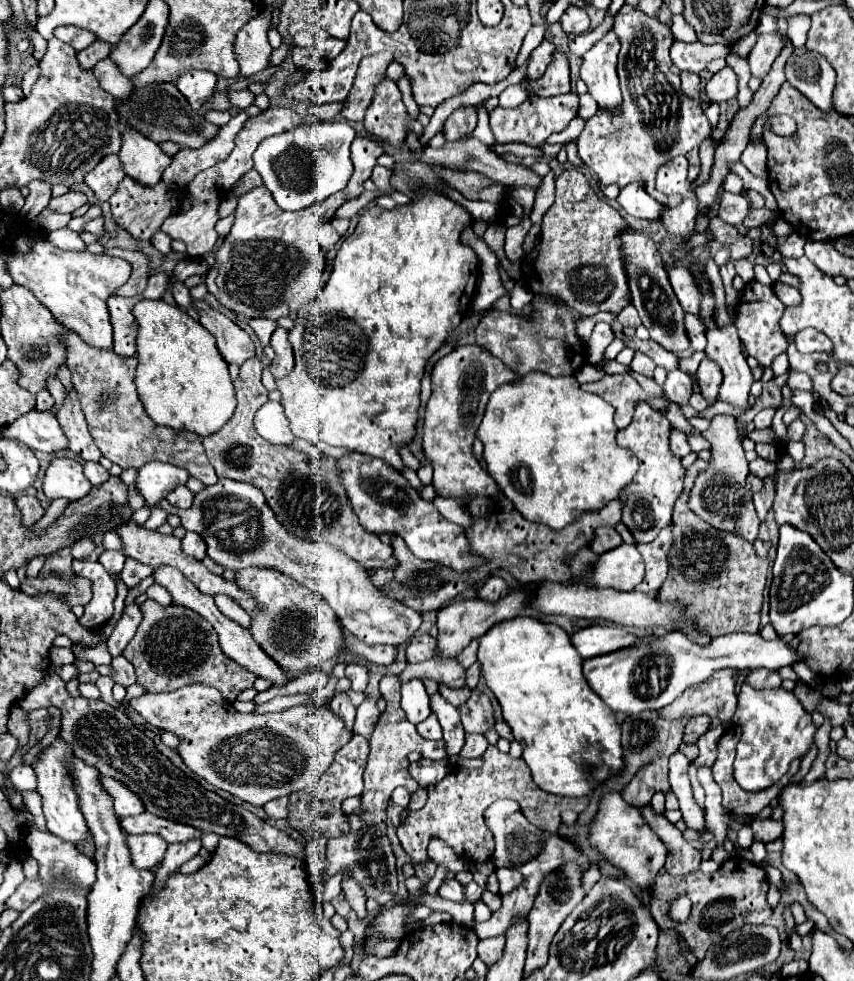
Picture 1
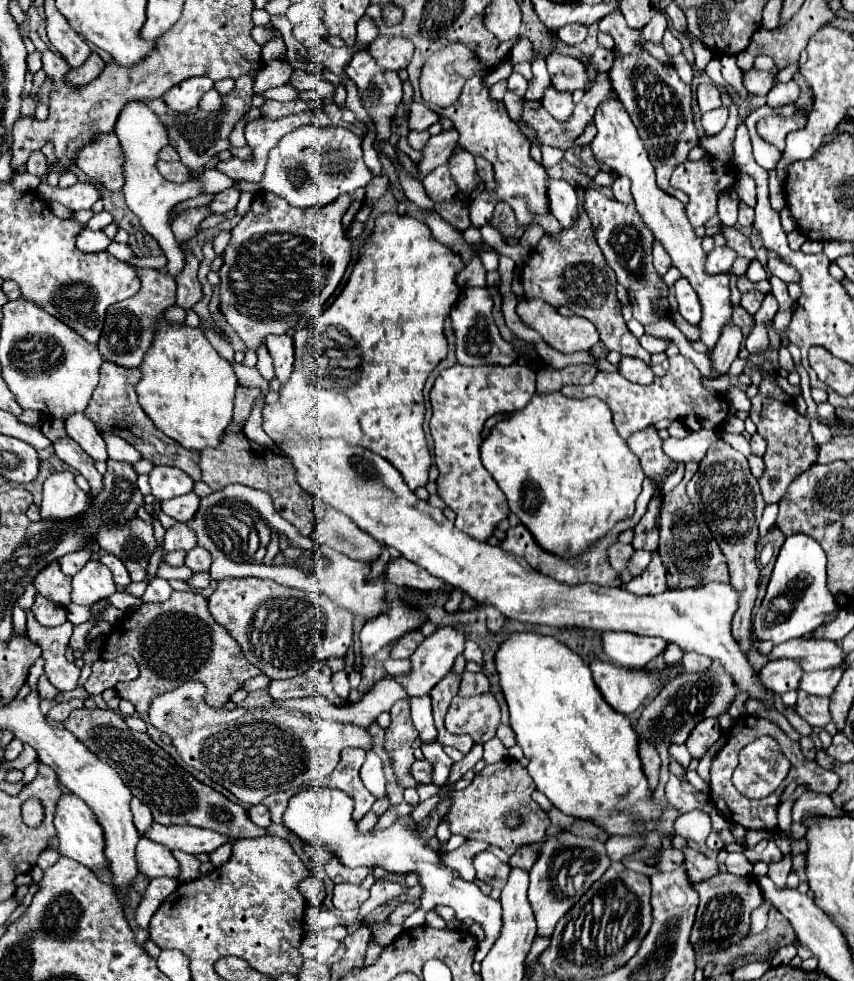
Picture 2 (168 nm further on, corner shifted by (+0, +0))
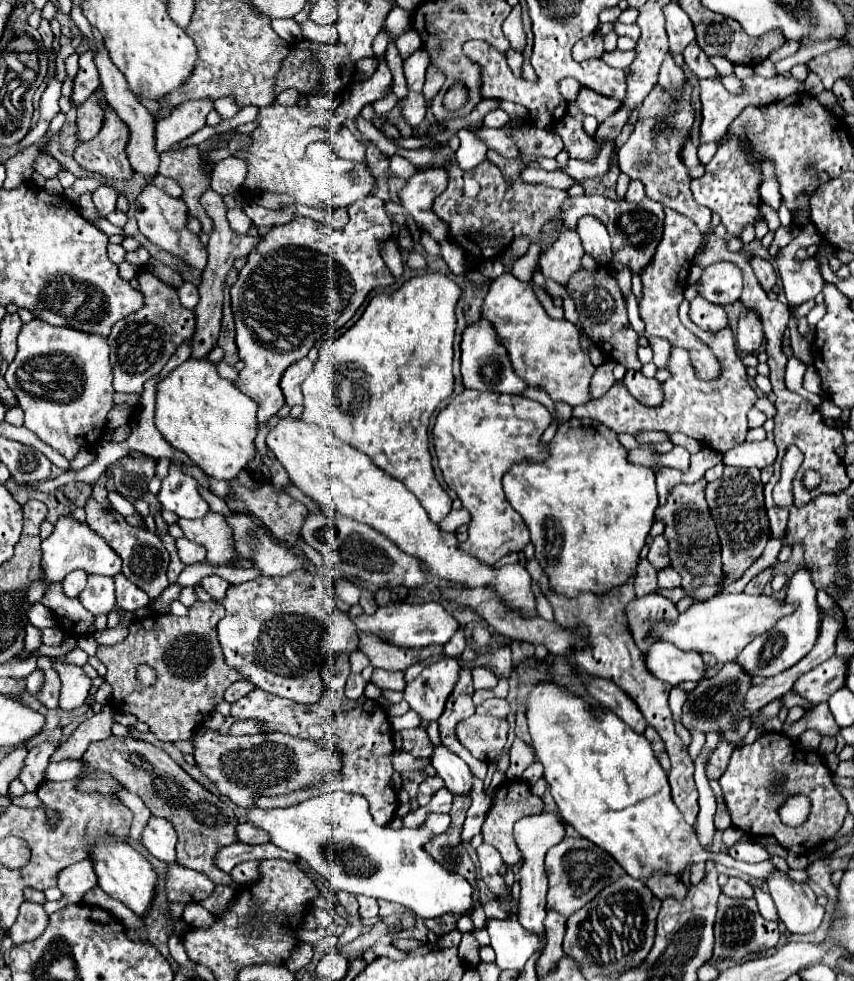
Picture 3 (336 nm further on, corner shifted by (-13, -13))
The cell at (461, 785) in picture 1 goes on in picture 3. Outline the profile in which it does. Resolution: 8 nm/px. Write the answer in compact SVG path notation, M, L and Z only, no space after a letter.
M508 780L500 786L500 790L496 792L496 800L492 804L492 808L486 814L486 820L482 824L482 838L486 844L494 846L500 850L502 860L506 866L516 866L522 860L522 854L518 850L518 846L514 846L514 838L512 838L512 826L518 818L522 816L530 816L530 814L542 814L544 812L544 802L542 798L534 796L530 792L530 784L524 780Z

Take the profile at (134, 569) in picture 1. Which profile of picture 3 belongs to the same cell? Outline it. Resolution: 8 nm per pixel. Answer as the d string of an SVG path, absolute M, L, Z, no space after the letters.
M90 496L86 502L86 522L90 524L90 528L94 528L94 532L102 534L106 542L110 542L110 546L120 554L120 558L124 560L122 574L128 580L132 580L138 588L142 588L150 598L158 598L164 592L164 588L168 586L166 570L170 564L170 554L154 532L142 526L130 526L126 522L126 516L122 516L118 510L102 506L100 502L94 500L94 496Z

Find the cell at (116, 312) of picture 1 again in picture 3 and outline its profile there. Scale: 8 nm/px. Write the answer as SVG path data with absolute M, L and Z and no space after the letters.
M146 270L138 272L138 280L140 280L140 292L146 298L142 310L126 316L122 322L116 322L112 334L108 336L110 364L114 372L114 390L128 394L132 392L140 394L144 382L164 368L168 358L176 352L176 348L184 340L192 338L196 326L194 314L180 304L178 292L174 288L166 286Z

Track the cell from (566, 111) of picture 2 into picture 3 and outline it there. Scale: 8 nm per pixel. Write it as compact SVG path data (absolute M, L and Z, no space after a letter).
M564 114L564 118L558 120L556 132L560 132L564 140L564 148L568 150L570 158L580 158L580 160L596 158L594 140L584 132L582 122L578 122L576 118L570 118L570 114Z

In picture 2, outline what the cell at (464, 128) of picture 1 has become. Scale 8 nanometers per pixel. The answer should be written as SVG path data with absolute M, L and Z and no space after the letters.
M451 129L451 131L441 131L439 135L435 135L427 141L427 145L423 147L423 157L417 163L417 171L419 171L417 179L419 181L425 175L429 175L435 167L449 161L449 157L453 155L453 145L457 143L457 139L459 139L457 129Z

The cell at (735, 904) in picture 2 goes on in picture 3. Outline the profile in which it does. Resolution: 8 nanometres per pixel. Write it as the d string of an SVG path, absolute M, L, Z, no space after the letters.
M722 894L718 900L718 916L716 916L716 924L714 924L714 934L716 934L714 960L740 962L744 958L750 958L764 950L774 948L780 940L778 922L780 920L762 918L754 898L730 898L730 896Z

